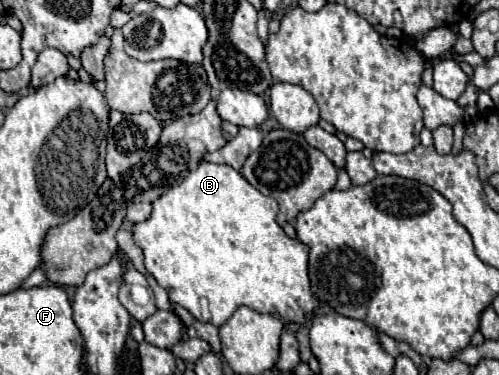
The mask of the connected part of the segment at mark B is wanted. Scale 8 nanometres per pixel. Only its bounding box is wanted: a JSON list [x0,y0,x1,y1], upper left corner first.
[132,161,318,327]

